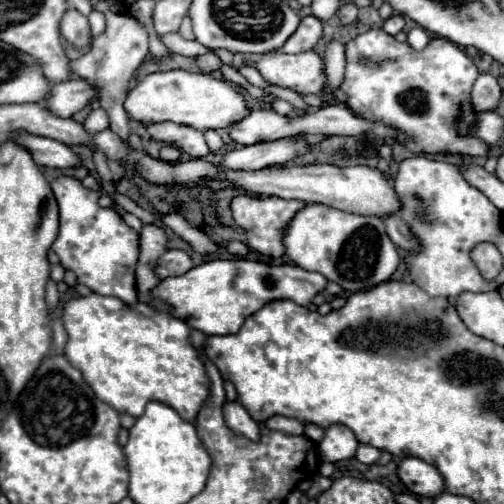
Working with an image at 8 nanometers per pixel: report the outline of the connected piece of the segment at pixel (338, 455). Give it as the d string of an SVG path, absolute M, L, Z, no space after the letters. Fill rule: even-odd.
M330 426L318 444L318 452L322 462L340 462L340 460L350 460L356 456L358 450L358 440L352 434L350 428L346 426Z

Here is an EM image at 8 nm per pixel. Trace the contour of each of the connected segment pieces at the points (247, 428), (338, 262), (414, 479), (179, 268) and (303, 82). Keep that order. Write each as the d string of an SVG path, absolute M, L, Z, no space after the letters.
M226 402L224 404L224 420L234 434L240 434L252 442L260 440L258 424L250 418L250 414L238 402Z
M306 204L290 220L284 238L286 256L300 268L320 272L344 290L362 292L390 280L400 264L398 248L392 244L378 216L360 216L328 208L324 204Z
M404 458L398 464L398 476L406 484L406 488L418 496L436 498L446 492L440 472L420 458Z
M166 250L154 262L154 274L158 278L180 276L180 274L186 274L190 268L192 268L192 260L184 250Z
M272 50L268 54L244 56L244 66L256 68L266 82L282 86L282 88L290 88L298 94L312 94L312 96L318 96L318 98L328 98L332 94L332 86L328 86L322 56L316 54L314 50L300 52L300 54L284 54L280 50Z

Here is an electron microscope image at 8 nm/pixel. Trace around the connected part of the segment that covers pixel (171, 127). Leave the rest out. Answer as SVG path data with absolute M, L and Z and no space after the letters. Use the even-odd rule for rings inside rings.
M158 122L158 124L148 124L146 128L152 140L172 144L182 152L190 154L192 158L204 158L210 152L204 134L190 126L180 126L174 122Z

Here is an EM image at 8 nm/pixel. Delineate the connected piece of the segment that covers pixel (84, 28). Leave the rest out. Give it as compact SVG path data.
M68 10L62 18L62 36L76 48L88 46L92 38L88 18L78 10Z

